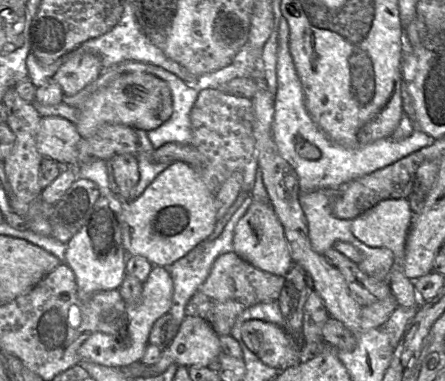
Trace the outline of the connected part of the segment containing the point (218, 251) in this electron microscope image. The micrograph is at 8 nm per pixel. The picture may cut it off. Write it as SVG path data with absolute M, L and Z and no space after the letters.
M248 196L241 206L236 210L232 217L228 220L221 234L213 240L204 240L196 245L190 252L185 256L176 260L172 263L168 269L173 280L174 292L172 297L172 305L168 313L171 314L173 320L175 320L176 325L180 325L185 317L185 307L193 296L193 294L198 290L202 283L207 279L211 267L216 260L222 254L233 252L233 234L235 226L238 221L244 216L249 206L253 202L253 198Z

